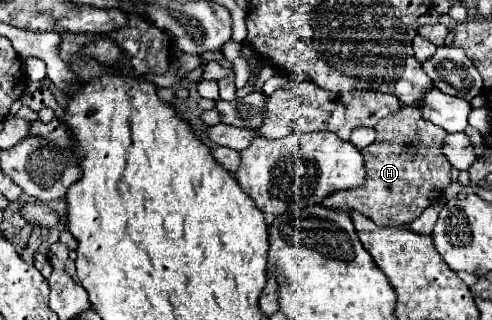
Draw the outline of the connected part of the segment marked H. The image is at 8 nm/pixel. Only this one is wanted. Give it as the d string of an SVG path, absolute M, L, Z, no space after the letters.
M408 105L378 121L374 129L376 141L362 149L366 161L364 183L350 191L332 193L322 205L342 211L346 211L346 207L356 209L378 225L408 225L432 201L440 199L452 181L452 165L442 153L442 137L446 137L446 131L430 125L430 121L422 121L422 111Z

